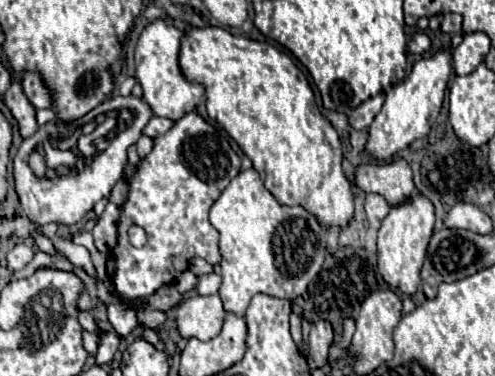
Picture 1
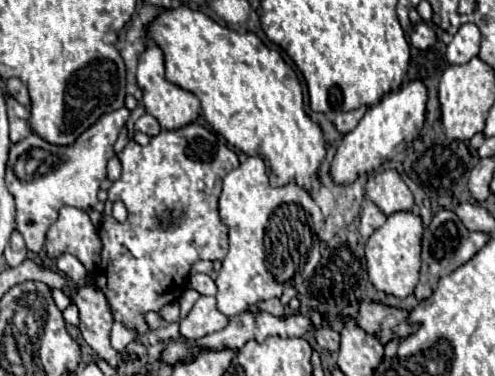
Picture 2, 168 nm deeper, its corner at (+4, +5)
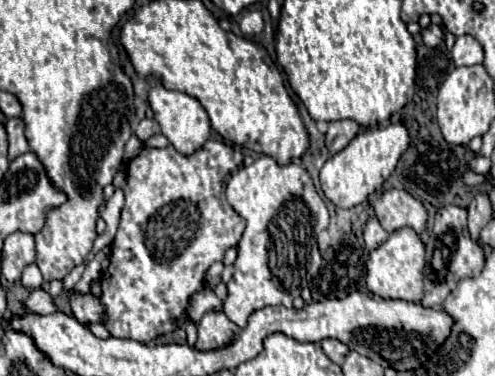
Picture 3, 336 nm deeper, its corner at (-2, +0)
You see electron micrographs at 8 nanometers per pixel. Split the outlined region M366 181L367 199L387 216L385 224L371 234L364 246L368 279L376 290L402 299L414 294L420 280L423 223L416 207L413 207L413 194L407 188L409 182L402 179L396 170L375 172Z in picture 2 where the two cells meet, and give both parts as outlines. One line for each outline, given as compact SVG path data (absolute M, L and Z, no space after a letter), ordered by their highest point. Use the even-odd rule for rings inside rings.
M394 169L375 172L366 180L366 197L371 200L385 216L402 211L415 211L413 194L407 188L407 180L402 179Z
M417 211L390 214L385 224L366 240L364 256L369 282L376 290L405 298L414 294L422 268L422 235L424 227Z

